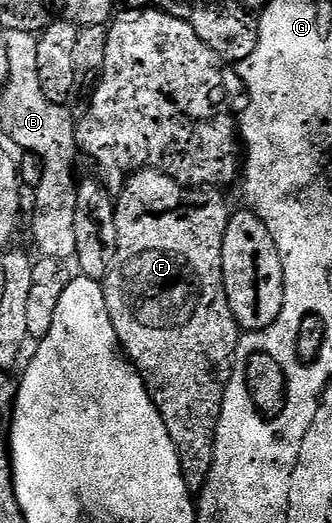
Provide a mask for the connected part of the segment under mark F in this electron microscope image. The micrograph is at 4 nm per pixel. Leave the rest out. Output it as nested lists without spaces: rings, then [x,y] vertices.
[[[142,168],[134,172],[124,181],[120,189],[121,197],[115,200],[117,217],[117,253],[115,262],[103,276],[105,301],[111,322],[115,326],[117,343],[123,349],[130,364],[140,372],[145,380],[149,396],[155,402],[163,422],[167,426],[167,434],[171,434],[171,442],[175,442],[175,450],[179,454],[179,462],[183,470],[183,478],[187,482],[190,492],[197,494],[205,486],[209,477],[211,462],[215,458],[215,438],[217,437],[217,423],[221,417],[221,403],[233,373],[233,359],[237,357],[237,344],[243,335],[243,330],[237,325],[235,314],[231,314],[231,302],[227,298],[227,290],[223,282],[223,234],[227,234],[227,222],[231,215],[231,207],[225,201],[225,196],[217,186],[186,186],[174,176],[168,176],[156,168]]]

